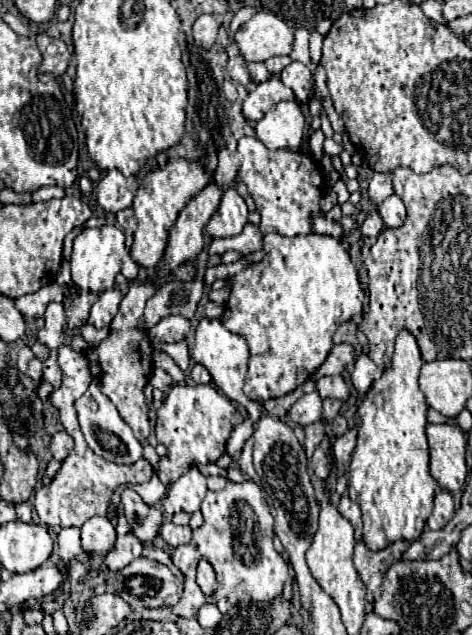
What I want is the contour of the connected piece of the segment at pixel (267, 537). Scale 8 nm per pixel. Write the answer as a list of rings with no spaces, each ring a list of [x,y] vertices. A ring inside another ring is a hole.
[[[249,479],[243,483],[227,483],[227,487],[219,493],[207,491],[203,503],[203,525],[193,531],[193,539],[189,545],[179,545],[173,549],[173,563],[185,573],[185,591],[179,603],[173,607],[173,613],[185,619],[197,617],[197,611],[205,603],[217,603],[215,599],[229,599],[231,605],[249,603],[249,601],[271,601],[281,595],[283,585],[289,577],[287,563],[273,549],[273,515],[267,507],[263,491]],[[207,557],[215,567],[219,589],[215,595],[207,597],[201,593],[195,581],[197,561]]]

